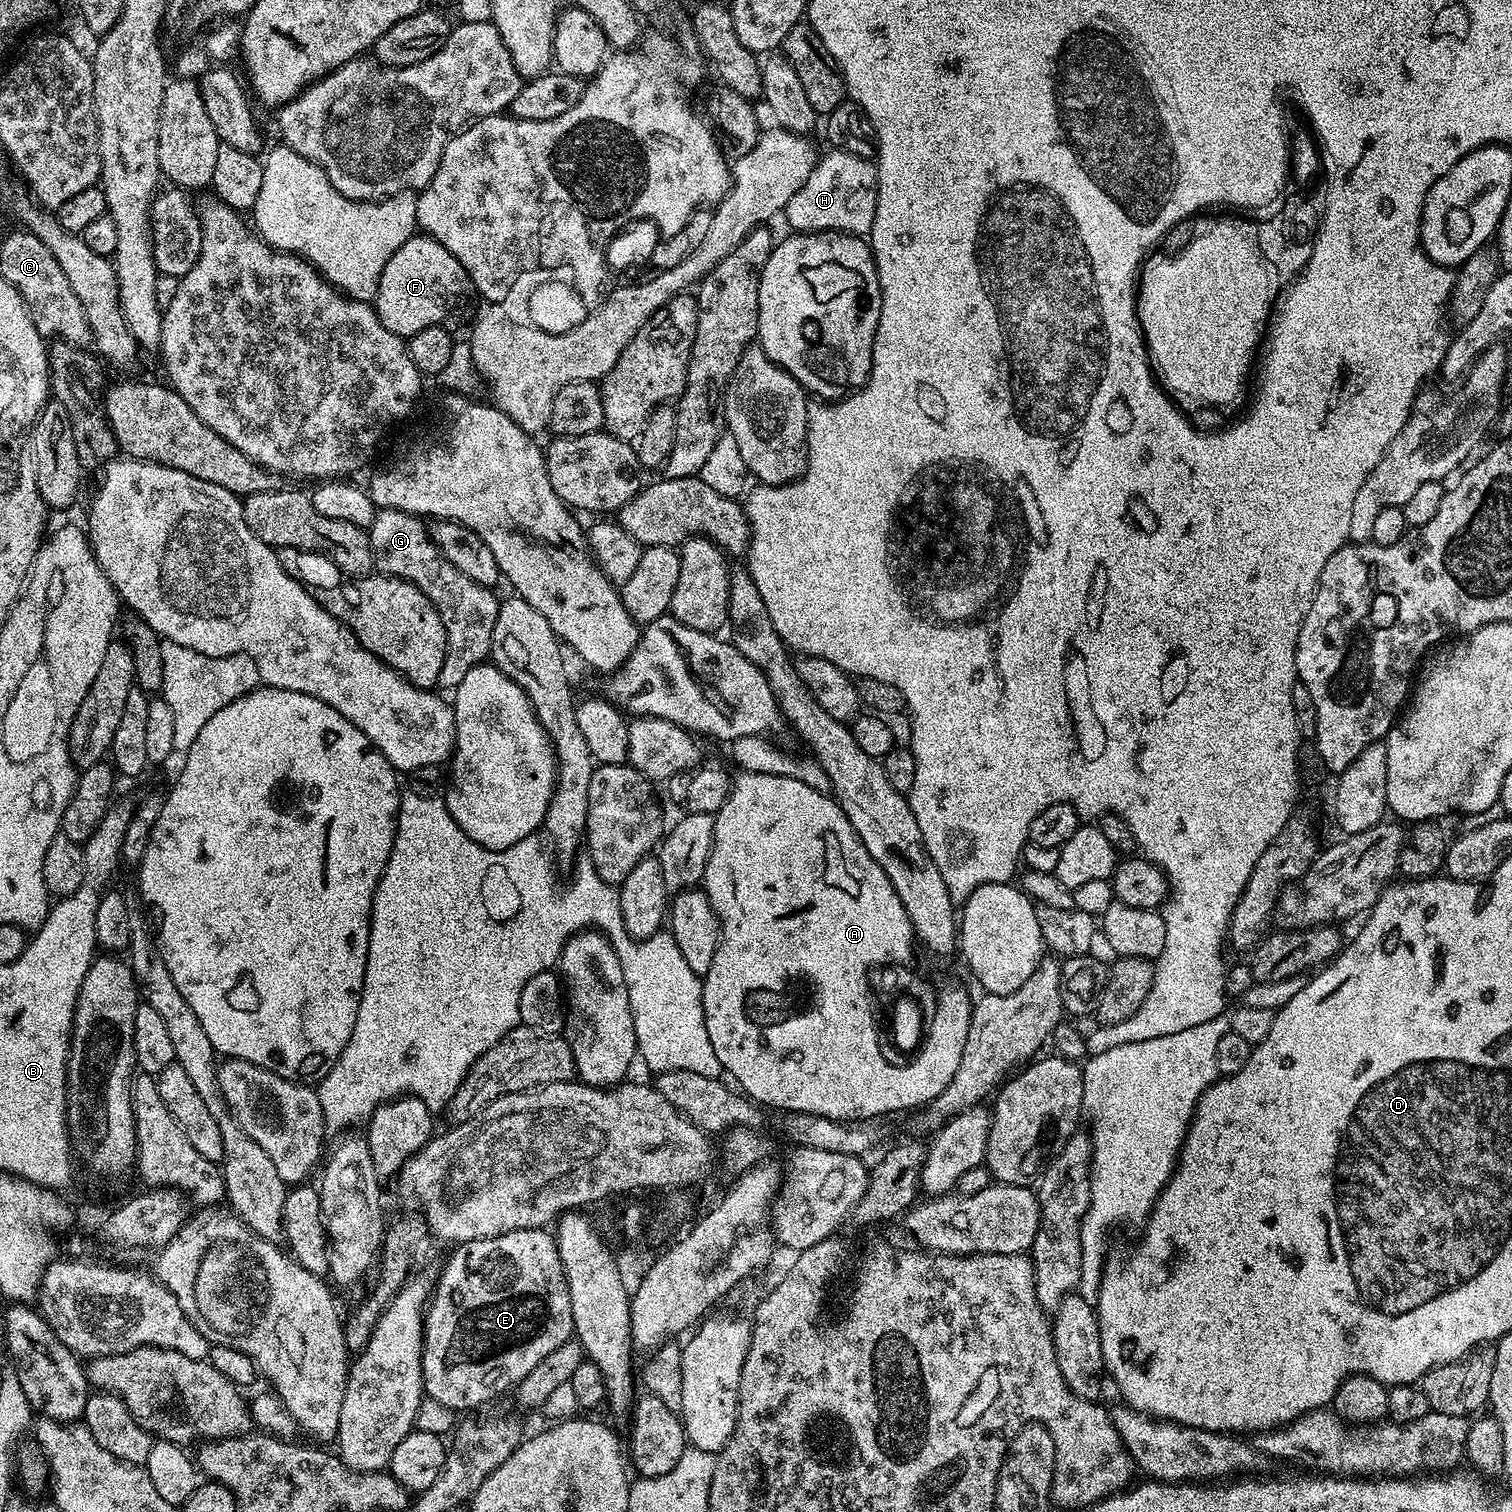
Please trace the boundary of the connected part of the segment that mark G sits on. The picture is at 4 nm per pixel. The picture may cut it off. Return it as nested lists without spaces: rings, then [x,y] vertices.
[[[381,508],[367,533],[375,567],[381,573],[397,576],[418,586],[418,590],[422,590],[422,594],[426,594],[438,610],[448,635],[446,662],[442,662],[438,685],[441,689],[454,690],[458,682],[466,678],[467,671],[489,659],[494,622],[500,609],[500,600],[495,596],[497,593],[459,572],[438,550],[432,541],[429,525],[421,517],[411,516],[402,510]]]

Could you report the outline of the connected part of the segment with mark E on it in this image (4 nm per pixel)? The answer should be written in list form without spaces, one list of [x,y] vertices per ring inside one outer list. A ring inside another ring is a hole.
[[[531,1228],[530,1230],[514,1230],[510,1234],[502,1234],[501,1236],[495,1236],[495,1238],[486,1238],[485,1240],[475,1240],[469,1244],[458,1244],[451,1249],[453,1252],[449,1254],[448,1261],[444,1264],[444,1269],[441,1270],[440,1276],[438,1272],[438,1279],[434,1284],[434,1291],[431,1301],[424,1313],[424,1349],[422,1350],[422,1378],[424,1379],[424,1395],[427,1399],[434,1402],[442,1402],[442,1406],[451,1408],[453,1413],[464,1414],[467,1408],[476,1408],[479,1404],[484,1404],[487,1400],[495,1398],[499,1392],[515,1389],[517,1384],[522,1382],[522,1378],[526,1378],[526,1374],[530,1374],[530,1370],[534,1370],[534,1366],[538,1366],[538,1362],[542,1362],[542,1358],[547,1358],[553,1350],[558,1350],[558,1346],[562,1346],[562,1342],[573,1339],[574,1333],[572,1331],[572,1311],[570,1310],[570,1290],[566,1286],[566,1274],[564,1273],[564,1267],[562,1266],[562,1258],[558,1254],[558,1246],[556,1245],[555,1235],[551,1231],[544,1228]]]

